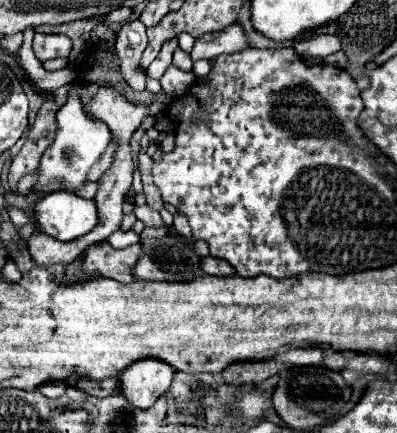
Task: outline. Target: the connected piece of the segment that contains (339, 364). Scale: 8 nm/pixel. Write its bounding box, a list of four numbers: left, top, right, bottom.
[322,352,346,371]

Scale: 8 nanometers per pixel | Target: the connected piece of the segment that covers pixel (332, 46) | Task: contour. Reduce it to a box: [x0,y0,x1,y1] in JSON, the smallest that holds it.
[292,34,342,58]

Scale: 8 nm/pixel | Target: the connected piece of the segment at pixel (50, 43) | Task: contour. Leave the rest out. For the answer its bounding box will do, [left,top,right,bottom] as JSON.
[32,34,72,62]

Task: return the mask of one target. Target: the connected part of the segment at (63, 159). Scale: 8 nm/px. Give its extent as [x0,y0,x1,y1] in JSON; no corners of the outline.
[26,94,110,204]

